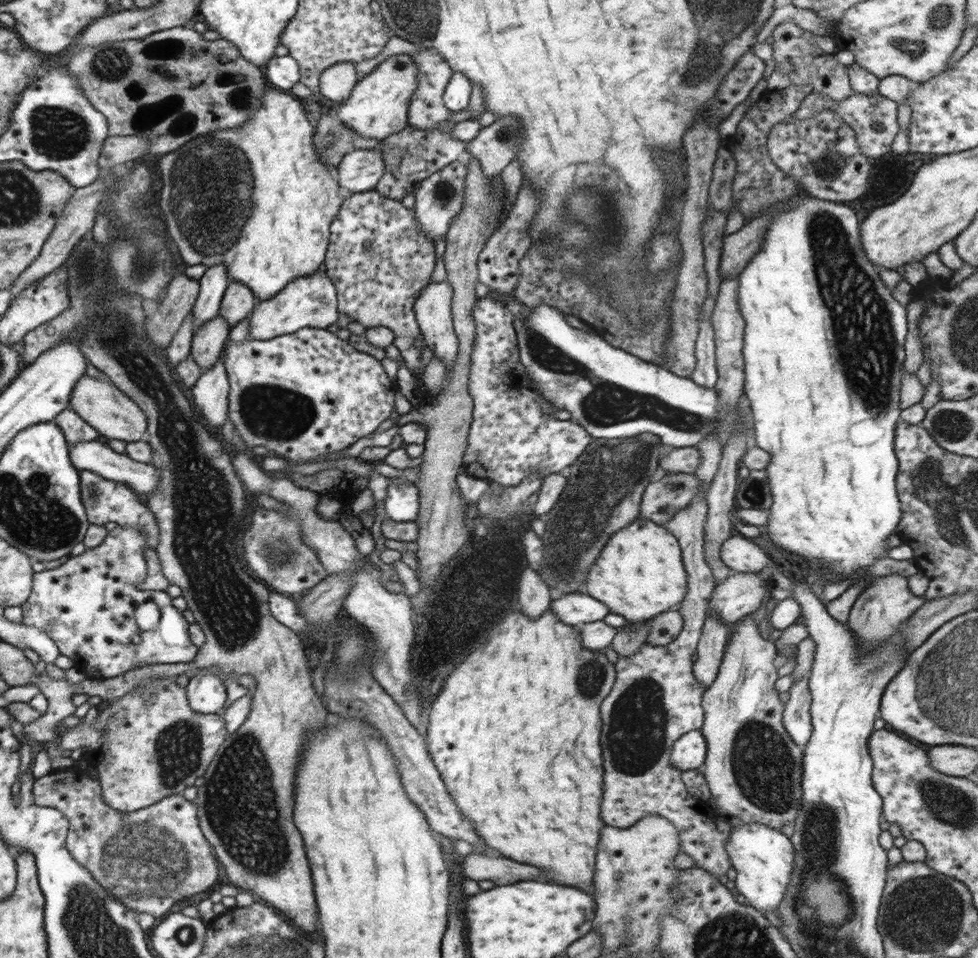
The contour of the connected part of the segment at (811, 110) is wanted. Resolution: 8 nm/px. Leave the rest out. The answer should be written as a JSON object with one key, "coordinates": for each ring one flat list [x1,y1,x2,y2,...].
{"coordinates":[[878,92,870,95,853,94,840,102,826,99,824,95,810,94,804,98,798,111,795,112,796,118,813,119,818,117,819,112,835,112,857,135,859,149,862,154,870,158,878,158,884,155,890,155,892,142,898,134,898,103,894,100,881,96]]}

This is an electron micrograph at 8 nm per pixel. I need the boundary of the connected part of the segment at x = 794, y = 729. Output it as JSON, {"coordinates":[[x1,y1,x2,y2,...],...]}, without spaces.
{"coordinates":[[811,670,808,672,807,675,804,675,796,685,791,687,789,690,789,699,785,702,784,708,783,708,783,725,785,726,786,732,790,735,790,738,798,744,804,745,809,741,810,735,812,734,812,718,810,714,810,709,811,709,811,692,809,689,809,674,811,673]]}

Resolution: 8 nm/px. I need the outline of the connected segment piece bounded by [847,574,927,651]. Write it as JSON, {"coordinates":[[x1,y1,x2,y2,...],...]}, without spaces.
{"coordinates":[[900,574,876,577,855,600,849,612,847,625,863,644,863,651,873,651,885,640,891,639,901,624,905,623,926,601,924,595,914,596,910,592,907,578]]}

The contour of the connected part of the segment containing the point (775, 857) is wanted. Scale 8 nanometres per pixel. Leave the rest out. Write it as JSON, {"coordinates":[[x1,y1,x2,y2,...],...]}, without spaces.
{"coordinates":[[741,824,731,829,725,849,737,874,731,884,733,891,742,894,750,906,762,913,777,912,795,861,793,843,788,836,765,824]]}

